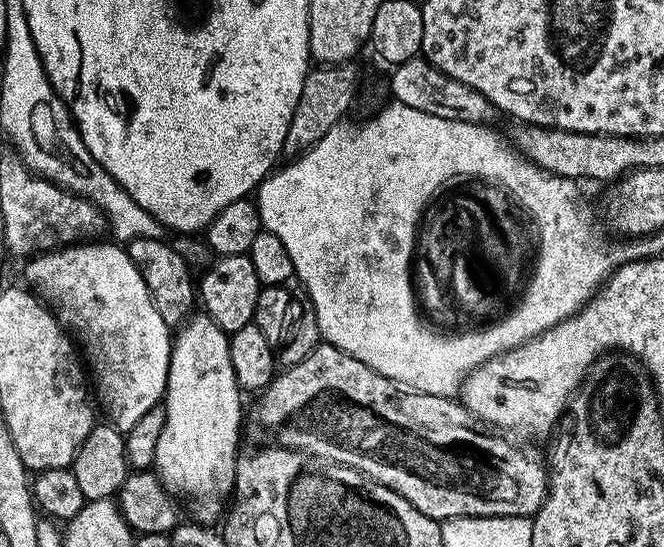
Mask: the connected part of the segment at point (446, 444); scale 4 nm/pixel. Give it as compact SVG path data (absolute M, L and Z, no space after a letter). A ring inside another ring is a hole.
M327 342L306 354L298 366L283 369L257 400L260 401L253 406L252 413L247 413L247 423L249 420L258 431L273 436L279 447L303 450L309 456L350 466L402 494L410 506L441 522L459 516L531 518L548 497L549 473L546 468L544 472L539 458L481 426L463 404L446 396L405 390L366 366L366 362L358 362L358 358Z

